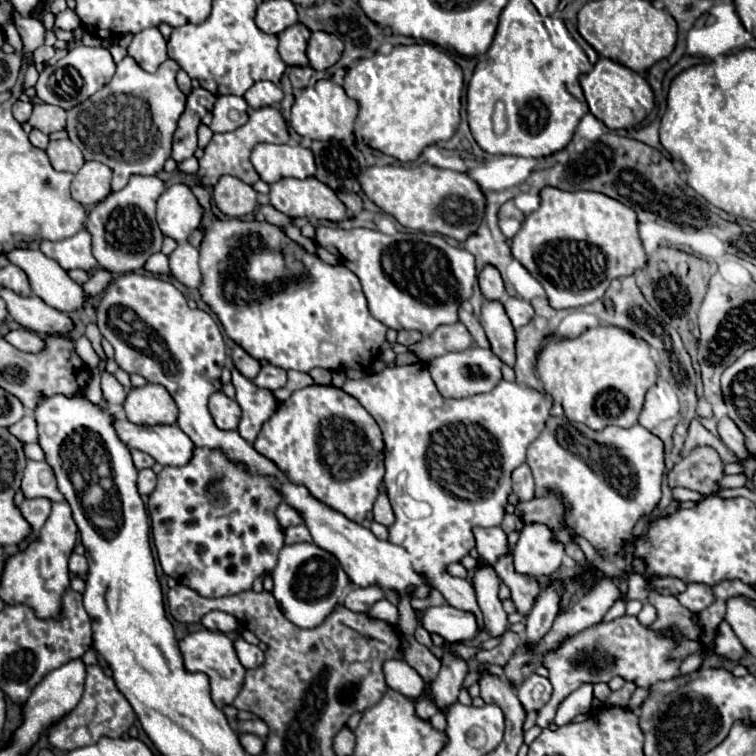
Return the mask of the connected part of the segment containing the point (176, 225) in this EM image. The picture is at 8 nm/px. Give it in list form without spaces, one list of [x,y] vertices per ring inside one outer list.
[[[174,184],[158,198],[158,226],[164,236],[174,238],[176,242],[186,242],[186,238],[200,228],[202,214],[202,206],[186,184]]]

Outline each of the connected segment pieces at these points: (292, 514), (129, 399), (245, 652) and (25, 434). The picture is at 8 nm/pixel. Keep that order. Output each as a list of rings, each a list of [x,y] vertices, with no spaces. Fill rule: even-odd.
[[[278,504],[278,508],[276,508],[276,520],[278,520],[278,524],[282,526],[282,528],[288,528],[288,526],[294,526],[294,524],[302,524],[302,518],[300,518],[300,514],[294,510],[294,508],[290,508],[288,504]]]
[[[160,384],[132,388],[126,396],[124,410],[132,424],[174,424],[178,416],[176,402]]]
[[[236,638],[234,648],[236,648],[238,660],[242,662],[244,668],[258,668],[264,664],[264,652],[258,646],[248,644],[244,638]]]
[[[28,412],[20,422],[12,424],[8,428],[20,442],[36,442],[38,440],[38,430],[36,430],[36,420],[34,416]]]

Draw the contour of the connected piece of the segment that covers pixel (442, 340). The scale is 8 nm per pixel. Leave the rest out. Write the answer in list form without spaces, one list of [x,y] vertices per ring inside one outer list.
[[[462,322],[438,326],[436,332],[422,342],[410,346],[410,350],[424,362],[430,362],[432,358],[438,358],[446,352],[460,352],[472,346],[472,336],[468,328]]]

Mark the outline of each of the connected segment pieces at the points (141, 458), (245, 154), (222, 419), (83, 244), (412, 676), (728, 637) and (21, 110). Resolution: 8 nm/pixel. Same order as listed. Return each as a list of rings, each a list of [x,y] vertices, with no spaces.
[[[132,450],[132,458],[134,458],[134,466],[136,466],[138,470],[142,470],[142,468],[152,468],[152,466],[154,466],[154,458],[148,456],[146,452]]]
[[[268,106],[268,108],[250,110],[250,118],[244,126],[240,126],[234,132],[214,134],[210,144],[204,148],[204,156],[200,158],[200,170],[196,174],[198,184],[202,184],[206,188],[214,186],[218,182],[218,178],[224,176],[224,174],[236,176],[246,184],[254,184],[258,180],[258,174],[250,164],[250,152],[260,142],[272,142],[272,144],[286,144],[288,142],[288,126],[286,126],[286,122],[284,122],[278,108]]]
[[[214,392],[210,396],[210,412],[218,428],[222,430],[236,430],[240,422],[240,406],[236,400],[230,400],[224,392]]]
[[[84,228],[76,232],[74,236],[58,240],[58,242],[50,242],[50,240],[40,242],[40,250],[44,252],[44,256],[56,260],[64,270],[98,268],[98,262],[92,256],[90,246],[92,246],[92,240]]]
[[[402,658],[400,660],[386,660],[384,662],[384,676],[386,676],[386,684],[392,690],[396,690],[404,696],[412,696],[412,698],[418,698],[426,686],[422,676]]]
[[[722,622],[714,640],[714,652],[730,658],[730,660],[740,660],[744,656],[744,646],[740,644],[740,640],[736,638],[736,634],[732,632],[732,628],[728,626],[728,622]]]
[[[16,100],[14,106],[12,106],[12,114],[14,114],[14,118],[16,118],[20,124],[28,122],[28,118],[30,118],[30,114],[32,114],[32,102],[28,102],[28,100]]]

